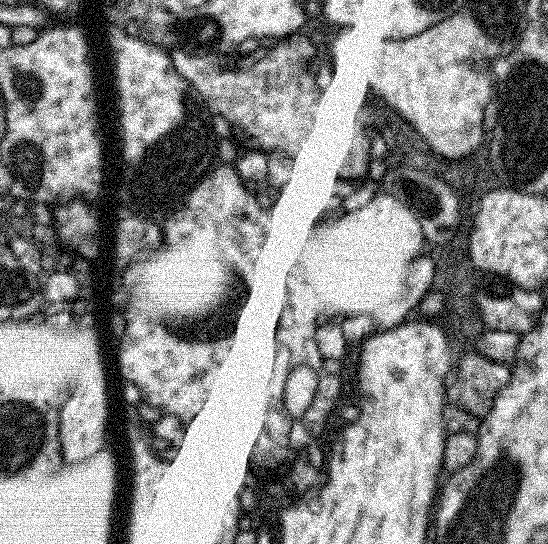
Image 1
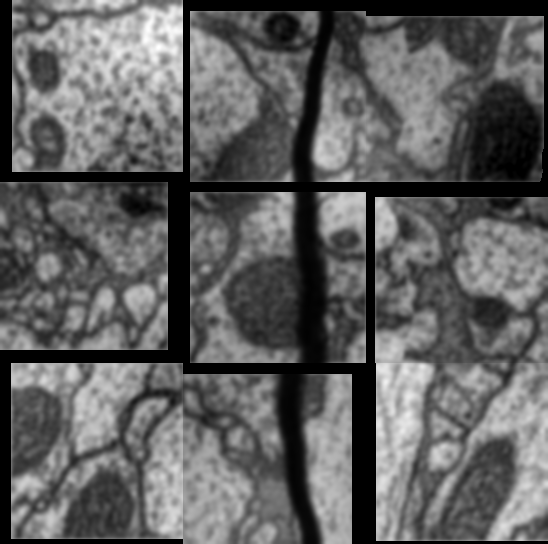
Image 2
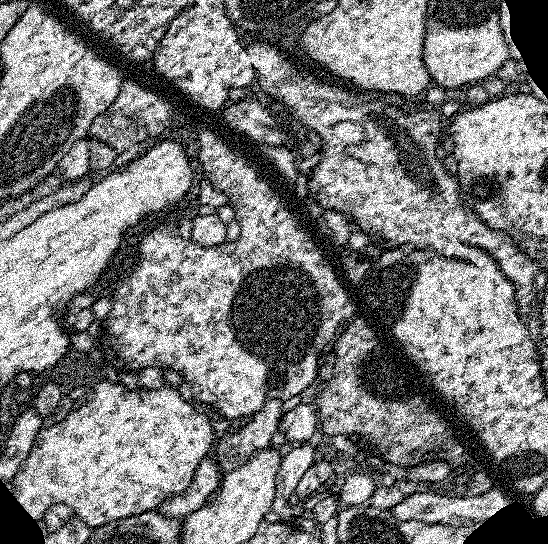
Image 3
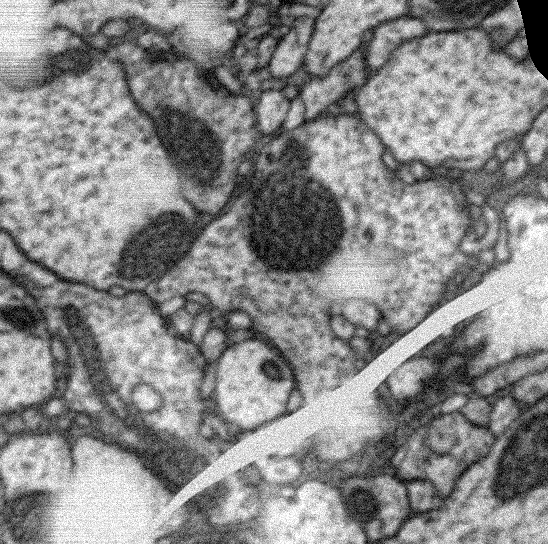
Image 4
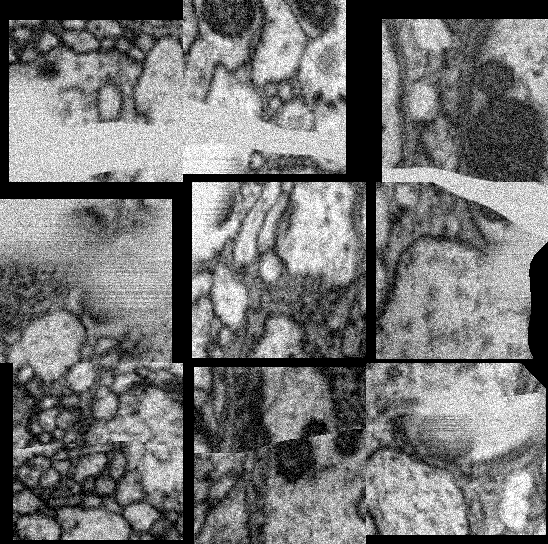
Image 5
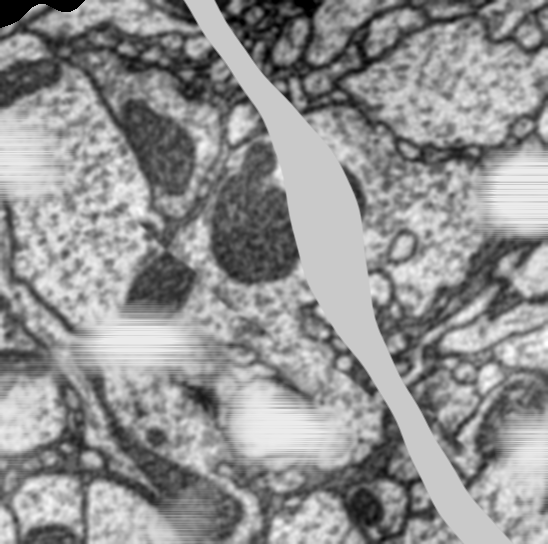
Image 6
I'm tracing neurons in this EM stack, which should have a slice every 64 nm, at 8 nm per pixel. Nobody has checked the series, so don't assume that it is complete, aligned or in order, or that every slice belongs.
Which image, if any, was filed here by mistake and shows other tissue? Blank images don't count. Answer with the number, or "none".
5

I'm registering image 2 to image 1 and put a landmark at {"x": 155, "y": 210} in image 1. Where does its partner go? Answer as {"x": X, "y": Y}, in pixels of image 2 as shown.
{"x": 227, "y": 208}

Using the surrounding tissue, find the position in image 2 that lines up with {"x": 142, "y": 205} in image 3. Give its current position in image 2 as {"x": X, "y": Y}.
{"x": 347, "y": 388}

